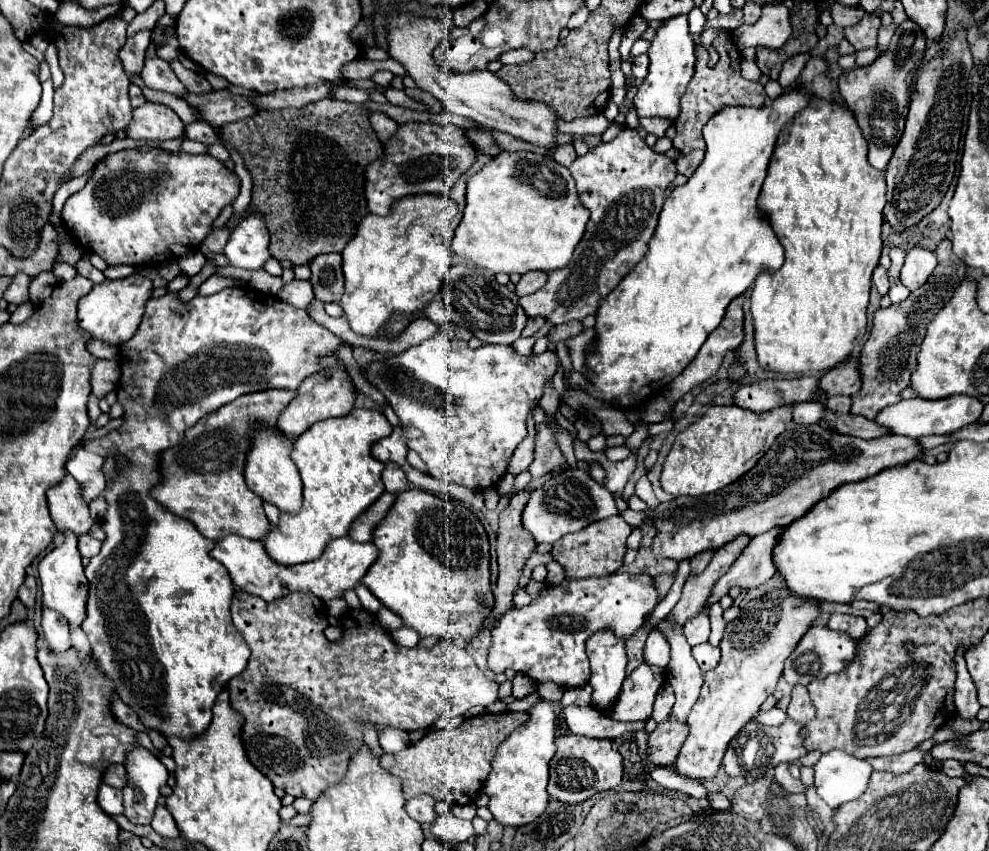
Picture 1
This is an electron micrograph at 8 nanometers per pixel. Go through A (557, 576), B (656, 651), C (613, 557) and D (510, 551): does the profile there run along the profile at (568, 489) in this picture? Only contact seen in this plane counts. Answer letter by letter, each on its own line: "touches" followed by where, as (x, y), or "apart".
A: apart
B: apart
C: touches (584, 527)
D: touches (520, 521)

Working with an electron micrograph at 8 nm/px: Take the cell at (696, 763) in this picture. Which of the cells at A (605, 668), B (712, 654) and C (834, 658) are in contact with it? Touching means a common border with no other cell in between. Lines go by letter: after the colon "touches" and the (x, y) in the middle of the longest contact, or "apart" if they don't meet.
A: apart
B: touches (717, 662)
C: touches (793, 650)

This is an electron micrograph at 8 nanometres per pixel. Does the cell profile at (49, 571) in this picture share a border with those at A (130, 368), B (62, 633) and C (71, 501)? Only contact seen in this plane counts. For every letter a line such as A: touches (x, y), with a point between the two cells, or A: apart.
A: touches (87, 595)
B: touches (58, 612)
C: touches (70, 530)

